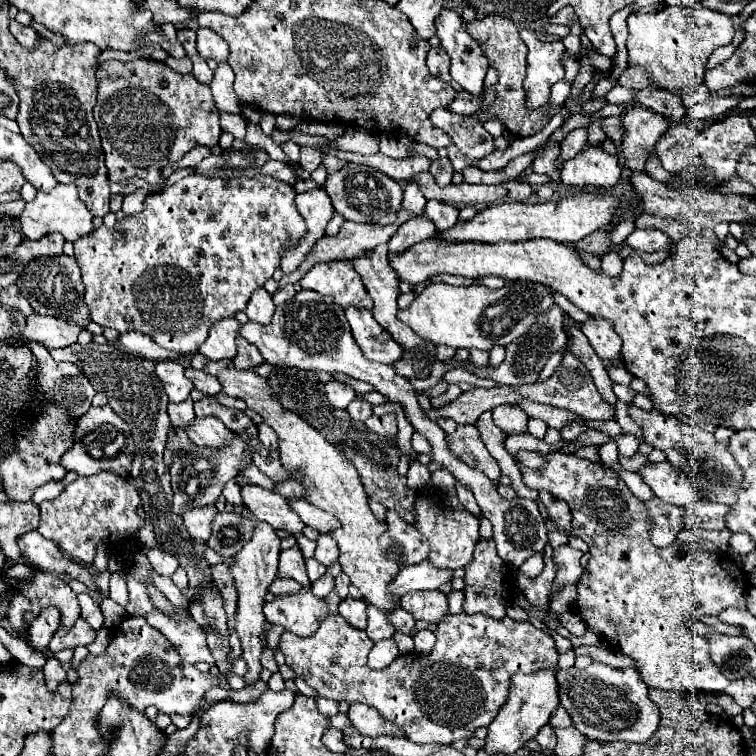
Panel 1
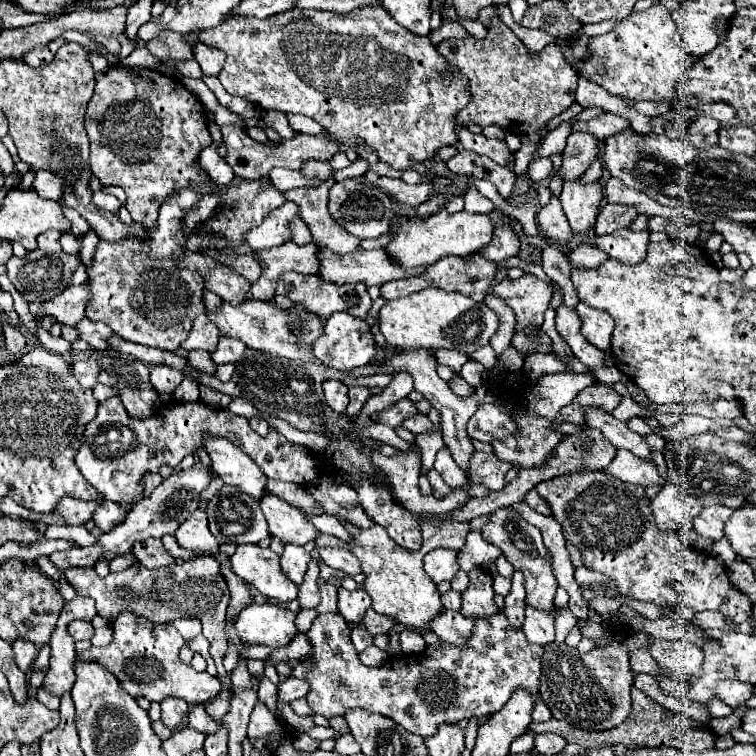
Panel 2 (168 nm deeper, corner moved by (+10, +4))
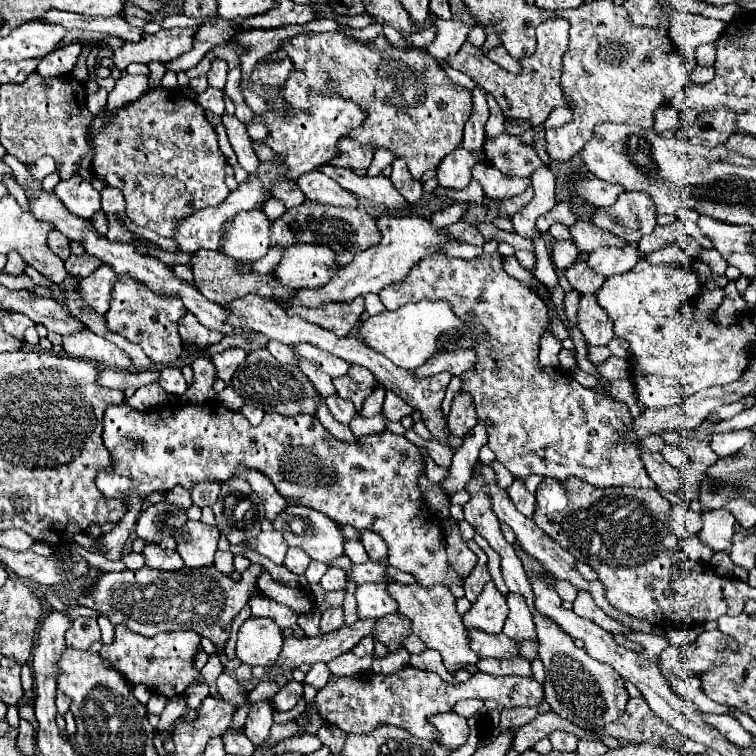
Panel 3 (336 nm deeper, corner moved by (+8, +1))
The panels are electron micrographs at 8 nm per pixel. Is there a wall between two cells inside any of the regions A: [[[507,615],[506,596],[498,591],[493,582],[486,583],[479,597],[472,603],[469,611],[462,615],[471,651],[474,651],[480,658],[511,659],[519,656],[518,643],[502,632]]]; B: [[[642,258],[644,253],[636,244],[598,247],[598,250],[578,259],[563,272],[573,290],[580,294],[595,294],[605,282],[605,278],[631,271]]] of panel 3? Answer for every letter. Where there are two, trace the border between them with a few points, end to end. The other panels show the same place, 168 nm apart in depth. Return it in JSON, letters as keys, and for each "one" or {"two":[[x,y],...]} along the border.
{"A":{"two":[[466,628],[474,626],[487,633],[501,632]]},"B":{"two":[[584,257],[586,264],[604,278]]}}

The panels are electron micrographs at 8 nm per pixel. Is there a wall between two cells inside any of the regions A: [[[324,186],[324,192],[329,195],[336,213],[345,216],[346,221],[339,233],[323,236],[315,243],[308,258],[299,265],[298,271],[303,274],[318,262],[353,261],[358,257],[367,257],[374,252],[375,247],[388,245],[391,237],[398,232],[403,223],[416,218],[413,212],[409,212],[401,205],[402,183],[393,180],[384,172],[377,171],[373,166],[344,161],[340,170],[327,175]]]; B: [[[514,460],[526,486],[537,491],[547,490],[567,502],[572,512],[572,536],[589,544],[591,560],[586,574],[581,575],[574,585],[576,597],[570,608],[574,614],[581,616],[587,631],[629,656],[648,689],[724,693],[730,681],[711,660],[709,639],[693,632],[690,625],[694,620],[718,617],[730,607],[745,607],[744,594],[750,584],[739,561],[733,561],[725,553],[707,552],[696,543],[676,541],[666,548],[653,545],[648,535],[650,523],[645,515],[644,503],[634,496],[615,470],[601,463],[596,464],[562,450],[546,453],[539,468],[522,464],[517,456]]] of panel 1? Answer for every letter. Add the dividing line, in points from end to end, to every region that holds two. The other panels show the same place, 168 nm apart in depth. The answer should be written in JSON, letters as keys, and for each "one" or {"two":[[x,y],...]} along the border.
{"A":{"two":[[401,206],[390,223],[381,224],[346,220]]},"B":"one"}

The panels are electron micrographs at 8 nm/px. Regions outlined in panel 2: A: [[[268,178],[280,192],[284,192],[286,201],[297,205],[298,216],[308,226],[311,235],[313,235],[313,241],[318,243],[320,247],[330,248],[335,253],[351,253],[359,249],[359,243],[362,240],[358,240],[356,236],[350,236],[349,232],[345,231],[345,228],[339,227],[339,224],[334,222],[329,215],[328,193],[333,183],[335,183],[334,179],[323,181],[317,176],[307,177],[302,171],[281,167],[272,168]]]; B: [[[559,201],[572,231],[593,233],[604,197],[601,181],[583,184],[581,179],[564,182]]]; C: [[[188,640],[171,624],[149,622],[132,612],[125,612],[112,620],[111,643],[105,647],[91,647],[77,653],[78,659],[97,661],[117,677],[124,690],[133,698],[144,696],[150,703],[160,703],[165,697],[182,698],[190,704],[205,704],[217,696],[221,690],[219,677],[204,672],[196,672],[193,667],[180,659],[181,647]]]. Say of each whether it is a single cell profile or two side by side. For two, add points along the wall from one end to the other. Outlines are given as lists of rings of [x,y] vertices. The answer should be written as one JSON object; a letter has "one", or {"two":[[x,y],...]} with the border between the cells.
{"A":{"two":[[324,181],[318,187],[295,187],[284,192]]},"B":"one","C":"one"}

